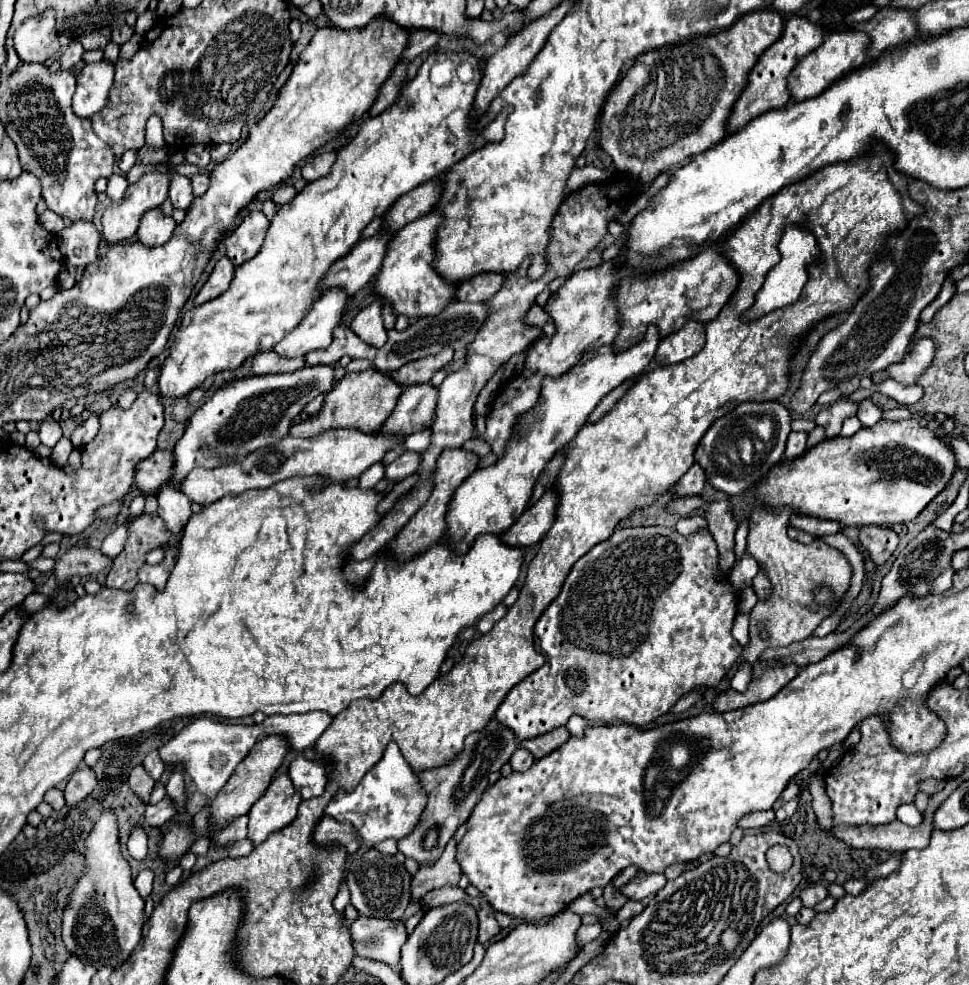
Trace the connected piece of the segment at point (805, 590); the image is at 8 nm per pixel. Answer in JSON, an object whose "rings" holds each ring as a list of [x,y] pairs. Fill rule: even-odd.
{"rings":[[[760,504],[758,505],[754,508],[754,512],[750,514],[750,518],[748,518],[748,546],[746,546],[746,552],[758,562],[760,570],[766,572],[766,576],[768,576],[768,580],[772,584],[772,592],[764,600],[758,600],[749,614],[749,643],[728,671],[726,677],[729,680],[734,676],[742,662],[754,664],[764,648],[790,646],[792,642],[800,642],[800,640],[808,638],[814,632],[814,628],[828,616],[826,608],[822,610],[818,604],[814,604],[812,588],[818,586],[818,584],[826,584],[826,586],[832,586],[836,596],[840,596],[850,588],[850,576],[852,576],[852,568],[850,568],[850,564],[846,562],[846,558],[844,558],[844,554],[840,550],[828,546],[822,540],[816,540],[816,542],[810,542],[810,544],[800,544],[800,542],[788,538],[790,510],[782,510],[780,514],[776,514],[776,512],[770,512],[766,508],[760,508]]]}

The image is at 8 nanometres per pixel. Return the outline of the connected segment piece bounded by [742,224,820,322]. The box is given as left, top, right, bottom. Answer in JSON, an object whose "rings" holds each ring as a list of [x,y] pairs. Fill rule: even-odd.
{"rings":[[[792,224],[782,234],[780,256],[782,256],[780,262],[768,272],[764,286],[758,290],[752,308],[742,314],[744,322],[752,322],[754,318],[760,318],[760,316],[764,316],[764,314],[768,314],[772,310],[778,310],[778,308],[784,308],[784,306],[796,302],[800,298],[802,288],[808,282],[810,268],[820,262],[820,246],[816,242],[816,236],[812,234],[812,230],[806,224]]]}

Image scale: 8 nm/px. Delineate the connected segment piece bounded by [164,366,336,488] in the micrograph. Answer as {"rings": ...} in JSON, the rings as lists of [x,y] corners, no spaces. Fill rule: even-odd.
{"rings":[[[304,366],[292,374],[266,374],[266,376],[248,376],[242,380],[230,380],[222,384],[188,420],[186,432],[174,446],[174,464],[170,482],[166,482],[166,488],[180,488],[184,478],[194,468],[214,468],[224,466],[230,462],[242,462],[252,450],[258,450],[260,446],[268,446],[276,442],[278,438],[286,438],[288,430],[292,426],[292,418],[302,412],[302,408],[314,400],[318,394],[326,394],[332,390],[334,384],[334,370],[330,366]]]}

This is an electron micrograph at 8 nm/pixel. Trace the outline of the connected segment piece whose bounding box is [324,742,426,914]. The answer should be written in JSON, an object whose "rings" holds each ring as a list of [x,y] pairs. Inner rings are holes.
{"rings":[[[394,742],[388,744],[382,760],[362,778],[362,782],[352,792],[338,790],[332,796],[332,800],[328,802],[324,814],[332,816],[336,820],[350,822],[354,826],[358,842],[360,842],[358,852],[346,858],[344,878],[342,878],[340,890],[338,890],[338,894],[334,898],[334,908],[340,914],[344,914],[344,908],[350,902],[348,884],[346,884],[346,872],[352,866],[352,862],[358,860],[368,848],[374,848],[374,844],[378,844],[378,842],[382,842],[386,838],[394,838],[394,840],[404,838],[418,824],[418,818],[420,818],[420,814],[424,810],[424,804],[426,804],[426,794],[420,788],[420,780],[414,774],[414,770],[406,764],[406,760],[402,758],[402,754],[400,754],[400,750],[398,750],[398,746]]]}

